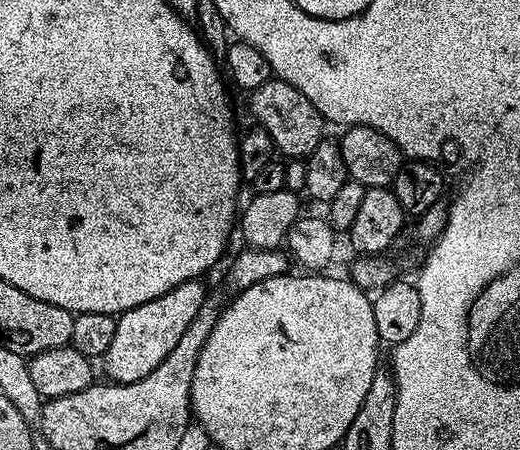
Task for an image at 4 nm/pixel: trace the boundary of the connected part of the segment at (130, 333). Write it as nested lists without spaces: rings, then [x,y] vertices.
[[[200,279],[188,280],[167,294],[159,294],[151,302],[143,302],[143,306],[135,306],[131,310],[120,313],[116,317],[117,329],[115,338],[111,338],[111,346],[107,346],[103,357],[105,372],[110,381],[119,384],[134,384],[139,378],[147,378],[151,370],[159,367],[179,346],[179,338],[191,326],[191,318],[199,314],[199,306],[203,306],[203,298],[207,291],[206,285],[201,285]]]

